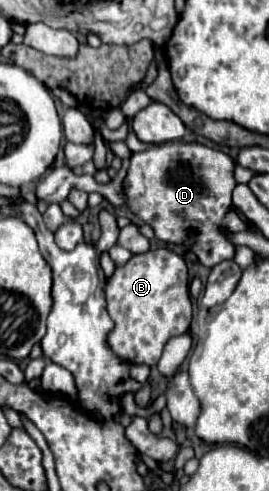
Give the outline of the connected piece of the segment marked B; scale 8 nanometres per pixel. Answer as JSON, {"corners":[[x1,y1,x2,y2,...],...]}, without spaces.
{"corners":[[167,248,133,254,127,264,115,266,115,272,107,278,105,296,107,312,115,322,115,328,107,336,107,344,117,358,129,364,155,366,165,342,185,334,191,324,187,264]]}

